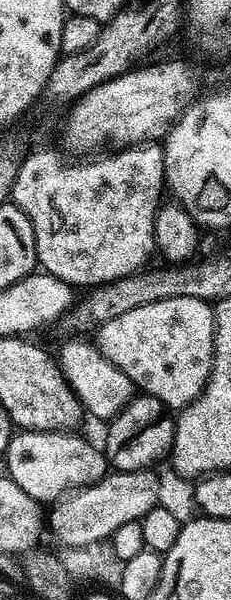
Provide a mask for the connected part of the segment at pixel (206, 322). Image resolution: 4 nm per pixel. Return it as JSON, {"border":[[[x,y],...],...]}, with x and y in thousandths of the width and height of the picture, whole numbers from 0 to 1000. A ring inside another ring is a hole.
{"border":[[[848,495],[697,498],[680,505],[628,505],[628,512],[576,512],[506,532],[472,532],[424,543],[420,573],[472,600],[558,625],[571,643],[602,642],[632,657],[697,665],[727,683],[788,685],[831,675],[896,647],[913,613],[931,608],[931,517],[900,503]]]}

